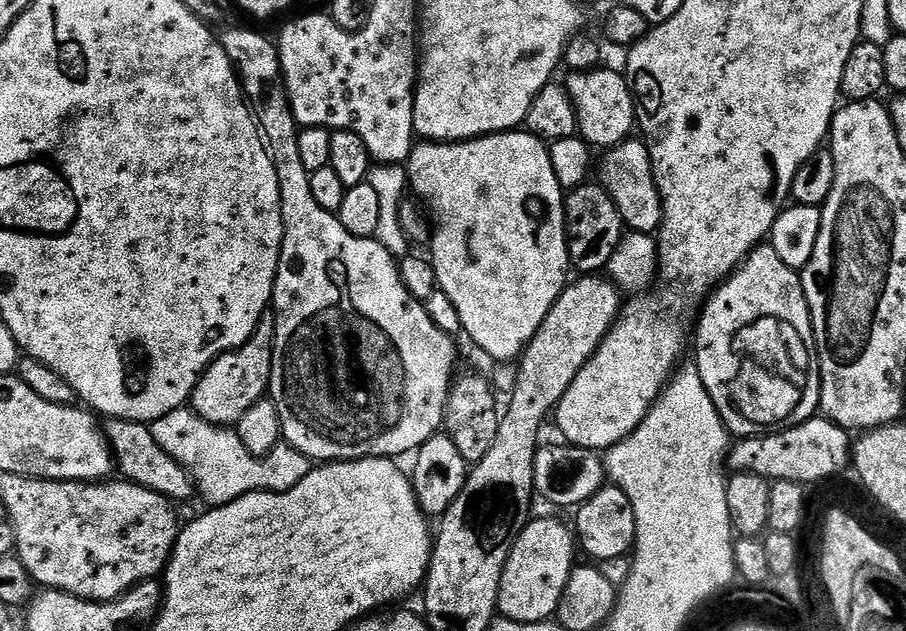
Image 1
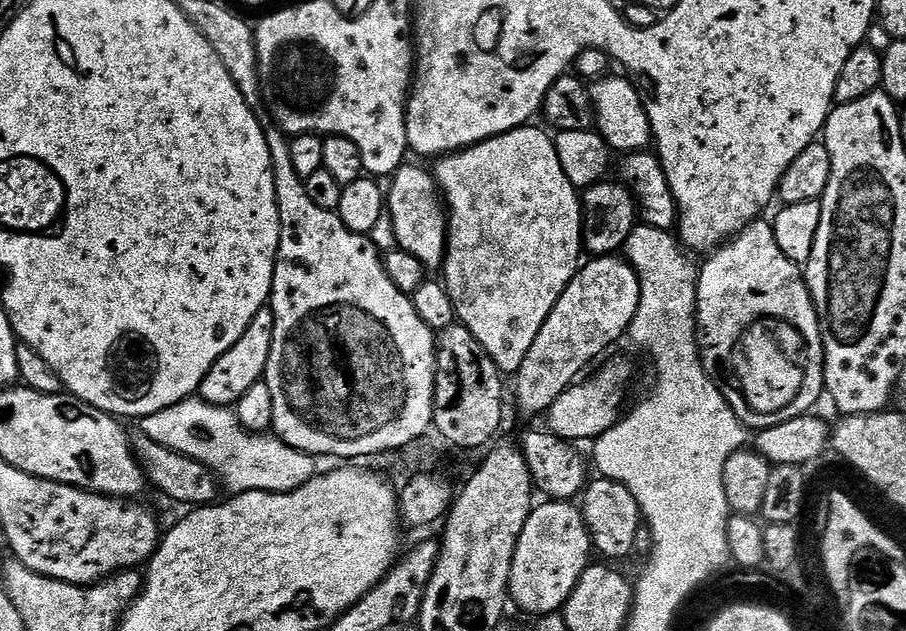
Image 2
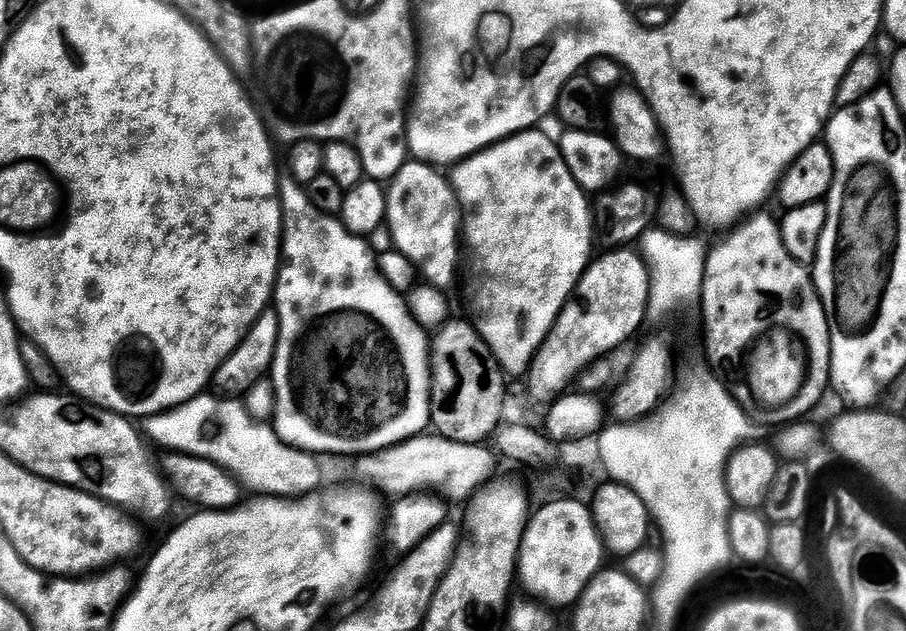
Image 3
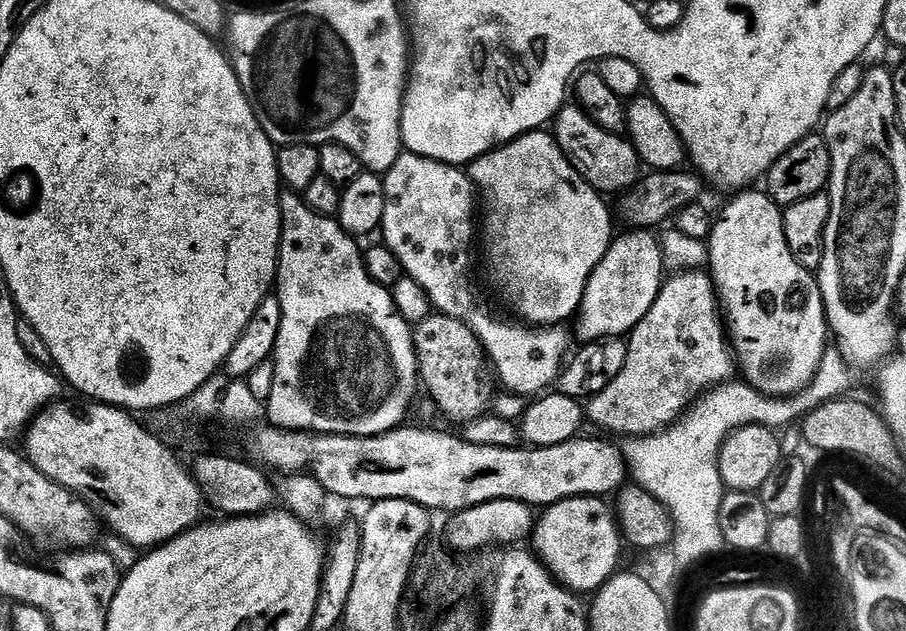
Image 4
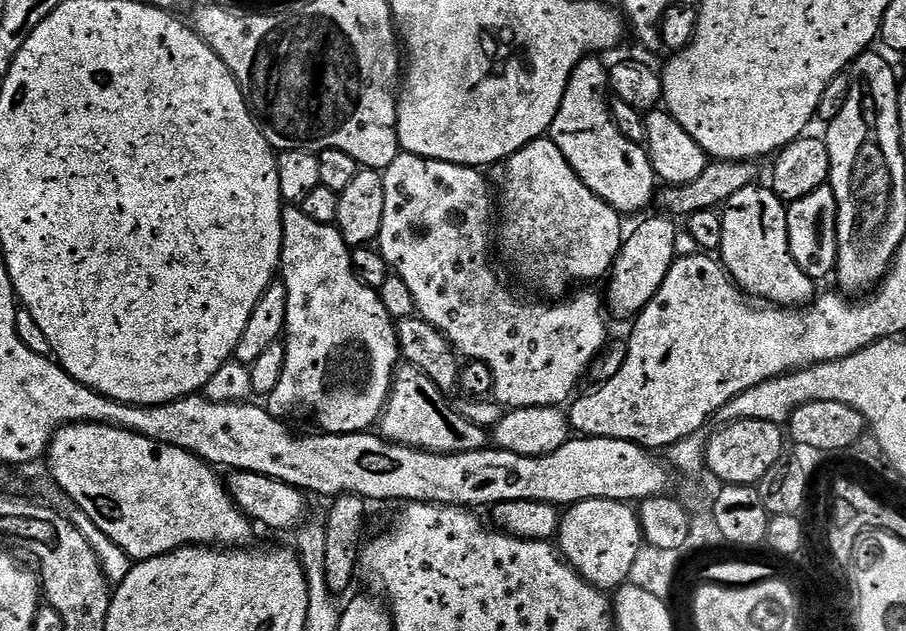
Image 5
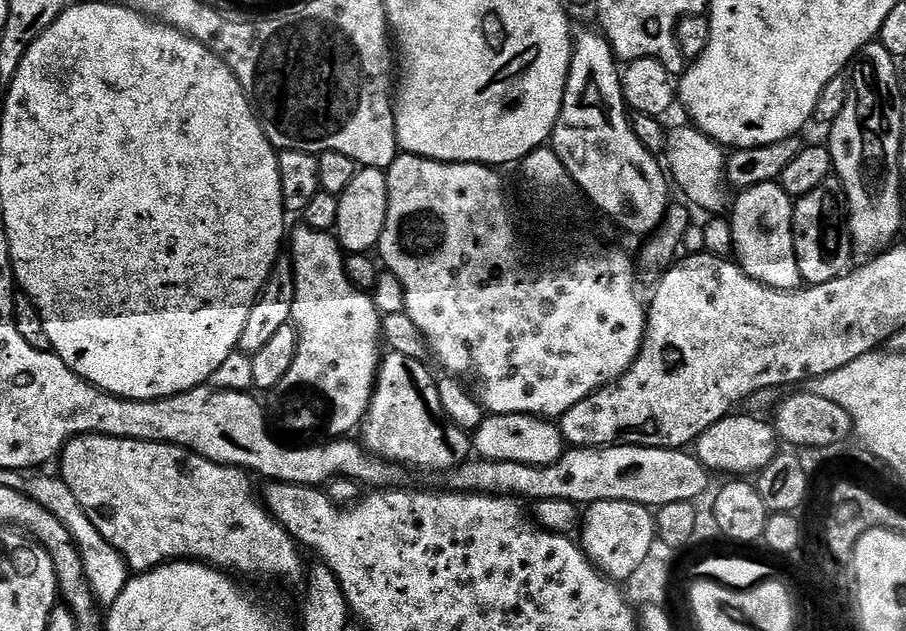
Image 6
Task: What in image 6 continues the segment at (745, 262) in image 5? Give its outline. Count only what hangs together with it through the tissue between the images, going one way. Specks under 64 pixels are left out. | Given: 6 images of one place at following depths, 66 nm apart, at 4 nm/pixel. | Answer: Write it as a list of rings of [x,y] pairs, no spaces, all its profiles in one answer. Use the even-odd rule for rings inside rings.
[[[779,182],[746,188],[737,196],[740,197],[737,200],[735,197],[730,208],[735,263],[739,264],[747,276],[771,288],[790,292],[801,287],[792,233],[793,197],[786,194],[786,190]]]

